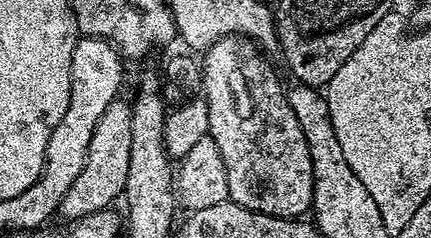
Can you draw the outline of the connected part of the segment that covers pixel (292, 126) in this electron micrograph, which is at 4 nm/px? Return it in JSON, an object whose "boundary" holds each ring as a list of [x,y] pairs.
{"boundary":[[[226,35],[208,47],[201,55],[203,81],[202,98],[209,105],[209,134],[221,149],[225,173],[229,177],[228,200],[250,211],[282,219],[298,219],[312,210],[313,161],[311,150],[301,133],[301,121],[287,103],[285,83],[279,80],[258,43],[243,35]]]}

